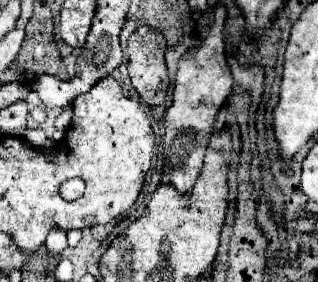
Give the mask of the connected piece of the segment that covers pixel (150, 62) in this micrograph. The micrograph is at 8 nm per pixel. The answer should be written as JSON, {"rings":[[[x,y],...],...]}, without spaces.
{"rings":[[[148,26],[136,28],[128,38],[128,76],[148,106],[164,104],[168,92],[168,70],[164,62],[166,40]]]}

